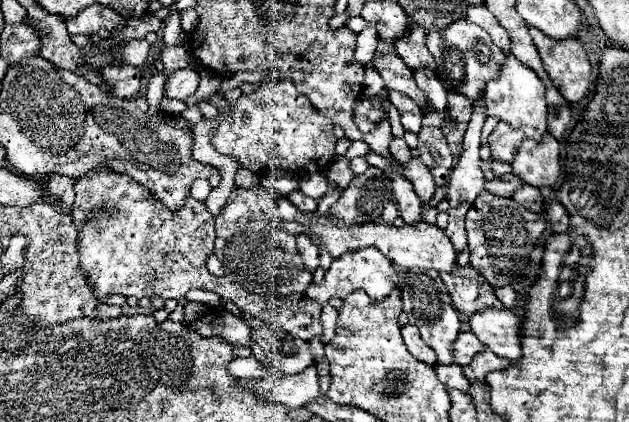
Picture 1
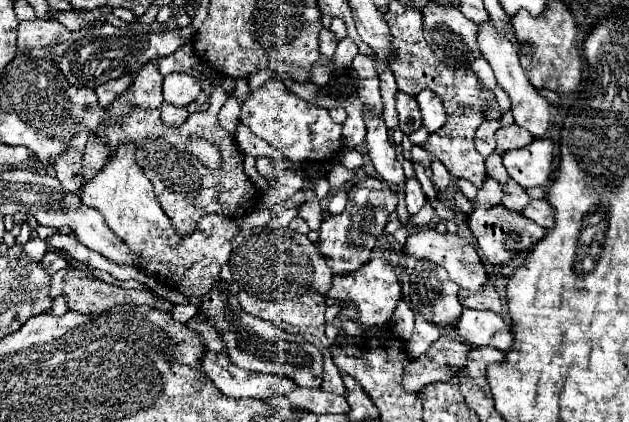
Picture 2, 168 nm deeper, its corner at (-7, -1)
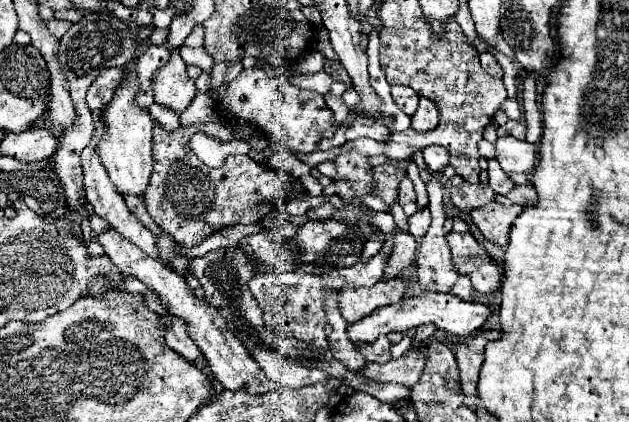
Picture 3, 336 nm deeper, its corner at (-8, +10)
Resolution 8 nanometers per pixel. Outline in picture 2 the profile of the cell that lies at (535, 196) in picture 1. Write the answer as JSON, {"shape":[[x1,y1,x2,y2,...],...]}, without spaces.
{"shape":[[507,180,505,184,503,184,503,200,501,200,501,206,505,206,507,210,513,210,513,212,521,212,525,206,527,206,527,202,531,200,527,194,525,194,525,190,519,186,519,184,515,184,515,180]]}

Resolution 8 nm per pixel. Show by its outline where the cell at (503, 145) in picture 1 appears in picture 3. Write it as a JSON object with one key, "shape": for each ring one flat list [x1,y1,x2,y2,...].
{"shape":[[506,121,504,125,498,127,498,137,506,137,512,135,516,139,524,139,526,137,526,123,524,121]]}

